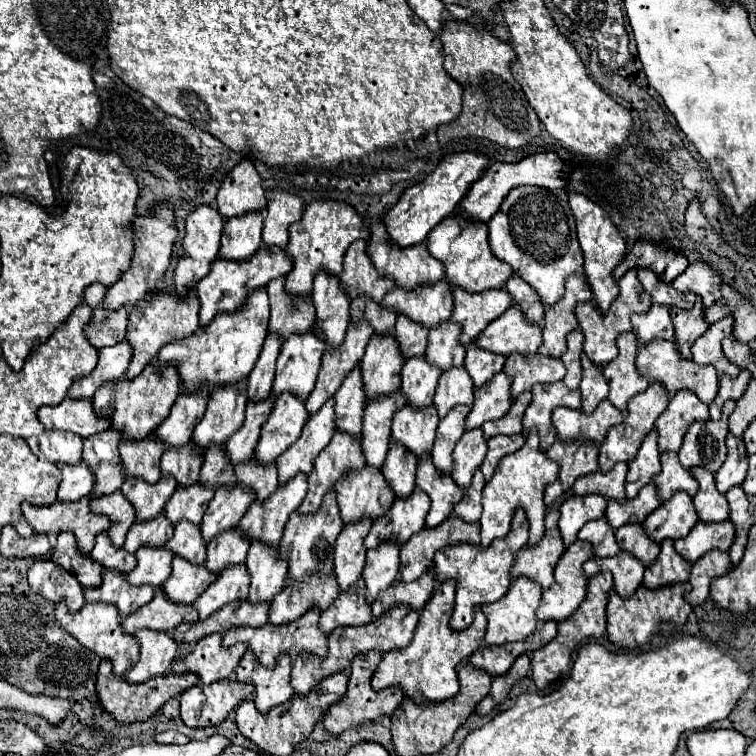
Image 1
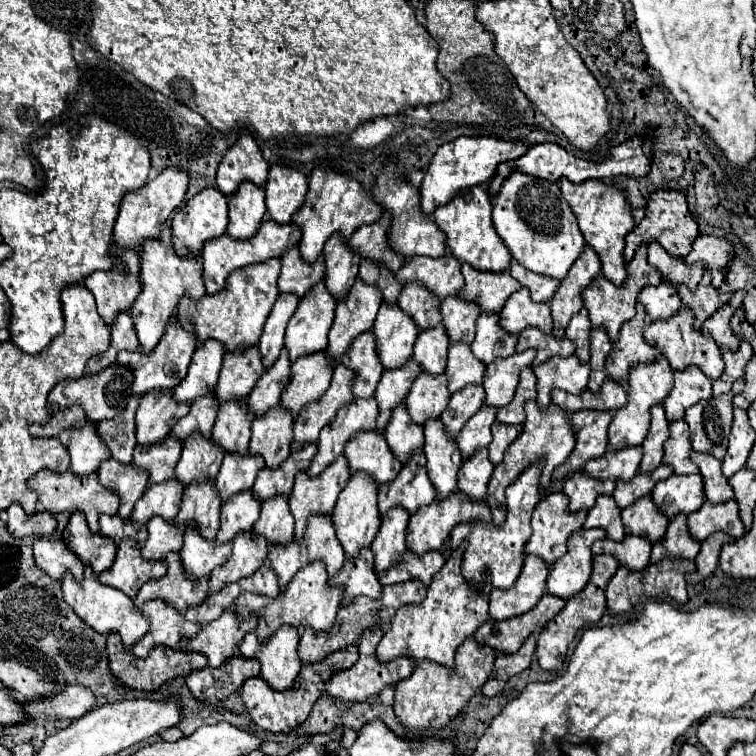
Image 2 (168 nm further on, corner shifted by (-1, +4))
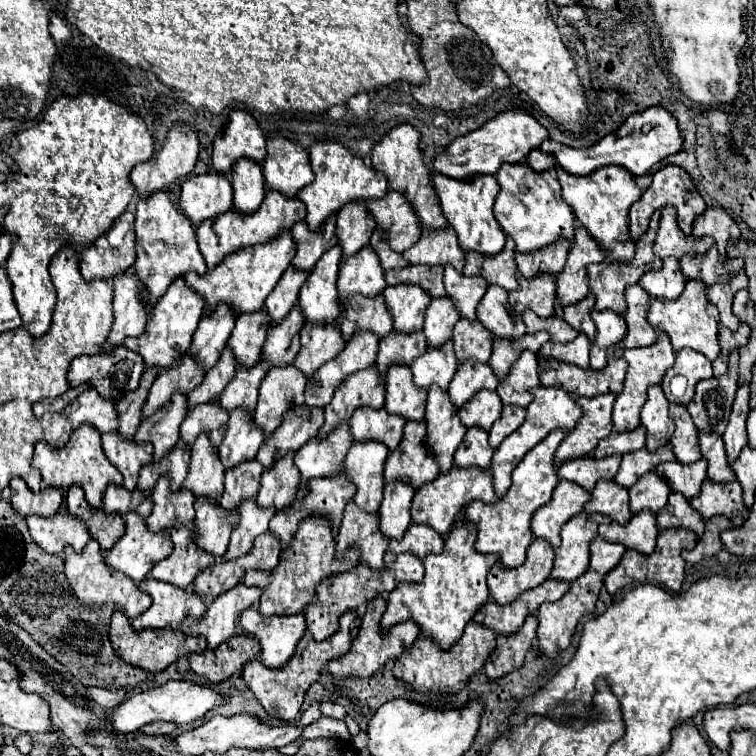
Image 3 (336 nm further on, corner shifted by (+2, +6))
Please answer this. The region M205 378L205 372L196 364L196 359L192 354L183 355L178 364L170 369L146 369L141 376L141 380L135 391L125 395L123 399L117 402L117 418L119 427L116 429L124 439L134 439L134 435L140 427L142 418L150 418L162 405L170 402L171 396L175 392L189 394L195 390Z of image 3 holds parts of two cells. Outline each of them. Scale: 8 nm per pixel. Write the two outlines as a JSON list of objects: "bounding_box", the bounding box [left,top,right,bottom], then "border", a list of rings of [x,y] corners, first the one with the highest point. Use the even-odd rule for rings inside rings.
[{"bounding_box":[142,354,205,418],"border":[[[192,354],[183,355],[178,364],[170,369],[158,369],[155,381],[148,392],[147,402],[143,406],[142,418],[150,418],[162,405],[170,402],[175,392],[189,394],[205,378],[205,372],[196,364]]]},{"bounding_box":[116,369,158,439],"border":[[[146,369],[135,391],[125,395],[117,402],[117,418],[119,427],[116,429],[124,439],[134,439],[134,435],[140,427],[142,410],[147,402],[148,392],[158,375],[158,369]]]}]

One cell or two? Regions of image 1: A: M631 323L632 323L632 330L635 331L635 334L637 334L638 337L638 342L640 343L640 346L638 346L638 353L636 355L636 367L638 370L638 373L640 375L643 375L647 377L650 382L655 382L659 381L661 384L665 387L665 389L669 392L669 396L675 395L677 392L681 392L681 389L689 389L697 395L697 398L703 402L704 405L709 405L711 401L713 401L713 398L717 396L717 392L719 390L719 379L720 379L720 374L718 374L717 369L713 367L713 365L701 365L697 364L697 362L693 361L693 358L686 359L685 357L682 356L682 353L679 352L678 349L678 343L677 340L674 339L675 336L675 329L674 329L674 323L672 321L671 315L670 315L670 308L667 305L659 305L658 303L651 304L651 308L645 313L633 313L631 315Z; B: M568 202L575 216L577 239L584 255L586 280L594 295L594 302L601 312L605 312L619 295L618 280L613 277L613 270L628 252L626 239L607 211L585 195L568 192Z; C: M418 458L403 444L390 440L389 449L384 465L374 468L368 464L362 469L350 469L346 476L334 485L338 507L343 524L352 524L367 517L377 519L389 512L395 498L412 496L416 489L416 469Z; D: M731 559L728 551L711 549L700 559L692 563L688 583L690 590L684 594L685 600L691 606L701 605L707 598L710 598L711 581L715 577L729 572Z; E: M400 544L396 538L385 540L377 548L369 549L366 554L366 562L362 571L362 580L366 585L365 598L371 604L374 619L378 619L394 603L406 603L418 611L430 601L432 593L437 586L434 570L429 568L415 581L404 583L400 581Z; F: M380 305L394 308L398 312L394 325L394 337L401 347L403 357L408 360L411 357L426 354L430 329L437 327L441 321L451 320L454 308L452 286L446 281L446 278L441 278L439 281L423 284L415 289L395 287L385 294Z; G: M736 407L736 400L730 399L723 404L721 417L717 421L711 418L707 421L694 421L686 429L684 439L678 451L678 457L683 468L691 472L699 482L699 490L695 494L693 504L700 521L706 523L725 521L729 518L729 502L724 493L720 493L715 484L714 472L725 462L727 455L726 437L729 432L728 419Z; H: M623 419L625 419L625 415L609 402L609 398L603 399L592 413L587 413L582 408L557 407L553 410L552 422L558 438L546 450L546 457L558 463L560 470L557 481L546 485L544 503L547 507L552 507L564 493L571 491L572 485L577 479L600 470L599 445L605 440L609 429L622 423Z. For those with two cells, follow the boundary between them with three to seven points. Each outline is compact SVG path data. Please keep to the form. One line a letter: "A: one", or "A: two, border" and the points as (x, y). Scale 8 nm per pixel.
A: two, border (673, 339), (652, 338), (640, 344)
B: one
C: two, border (380, 468), (382, 475), (396, 497)
D: one
E: two, border (398, 579), (383, 588), (376, 595), (376, 599), (372, 604)
F: two, border (398, 314), (404, 314), (429, 329)
G: two, border (687, 469), (698, 465), (708, 468), (713, 472)
H: two, border (558, 438), (587, 440), (598, 445)

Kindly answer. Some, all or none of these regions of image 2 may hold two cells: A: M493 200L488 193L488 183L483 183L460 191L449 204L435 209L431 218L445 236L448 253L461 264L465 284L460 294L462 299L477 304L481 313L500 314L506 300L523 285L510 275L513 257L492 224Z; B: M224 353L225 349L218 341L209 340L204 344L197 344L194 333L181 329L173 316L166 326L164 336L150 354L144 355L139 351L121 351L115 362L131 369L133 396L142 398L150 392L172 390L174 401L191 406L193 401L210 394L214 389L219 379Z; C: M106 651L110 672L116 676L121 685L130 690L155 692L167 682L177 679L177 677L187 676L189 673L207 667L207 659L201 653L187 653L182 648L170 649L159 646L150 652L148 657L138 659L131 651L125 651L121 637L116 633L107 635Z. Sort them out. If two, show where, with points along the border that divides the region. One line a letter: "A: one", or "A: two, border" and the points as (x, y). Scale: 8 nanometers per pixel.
A: two, border (460, 263), (465, 262), (482, 271), (501, 272), (508, 270)
B: two, border (197, 344), (187, 367), (187, 372), (173, 390)
C: one

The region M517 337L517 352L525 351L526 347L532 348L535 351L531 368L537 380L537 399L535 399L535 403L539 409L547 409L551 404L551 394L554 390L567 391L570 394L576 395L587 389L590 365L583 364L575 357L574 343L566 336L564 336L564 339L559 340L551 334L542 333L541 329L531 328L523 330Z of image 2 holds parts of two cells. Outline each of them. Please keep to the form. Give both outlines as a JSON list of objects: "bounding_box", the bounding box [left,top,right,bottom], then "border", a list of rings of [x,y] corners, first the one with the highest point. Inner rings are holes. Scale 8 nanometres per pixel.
[{"bounding_box":[517,329,575,370],"border":[[[525,329],[517,337],[517,352],[525,351],[526,347],[535,351],[534,360],[531,363],[532,370],[536,369],[538,365],[546,363],[550,358],[570,357],[575,352],[574,343],[566,336],[559,340],[551,334],[542,333],[541,329]]]},{"bounding_box":[533,355,590,409],"border":[[[575,355],[553,357],[538,365],[533,373],[537,380],[535,403],[539,409],[547,409],[551,404],[552,391],[562,390],[576,395],[587,389],[590,365],[583,364]]]}]

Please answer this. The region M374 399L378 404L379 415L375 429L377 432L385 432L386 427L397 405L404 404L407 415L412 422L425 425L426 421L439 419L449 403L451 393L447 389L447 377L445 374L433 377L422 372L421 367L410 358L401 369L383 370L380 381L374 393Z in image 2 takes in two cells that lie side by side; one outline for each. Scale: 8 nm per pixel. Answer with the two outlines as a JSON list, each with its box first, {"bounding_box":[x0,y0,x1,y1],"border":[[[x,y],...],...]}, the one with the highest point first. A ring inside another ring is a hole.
[{"bounding_box":[373,358,423,432],"border":[[[412,358],[401,369],[383,370],[373,396],[379,410],[375,427],[377,432],[385,432],[392,411],[406,399],[406,394],[420,373],[423,373],[421,367]]]},{"bounding_box":[403,372,450,425],"border":[[[423,372],[415,379],[403,404],[412,422],[425,425],[426,421],[441,417],[450,397],[445,374],[433,377]]]}]

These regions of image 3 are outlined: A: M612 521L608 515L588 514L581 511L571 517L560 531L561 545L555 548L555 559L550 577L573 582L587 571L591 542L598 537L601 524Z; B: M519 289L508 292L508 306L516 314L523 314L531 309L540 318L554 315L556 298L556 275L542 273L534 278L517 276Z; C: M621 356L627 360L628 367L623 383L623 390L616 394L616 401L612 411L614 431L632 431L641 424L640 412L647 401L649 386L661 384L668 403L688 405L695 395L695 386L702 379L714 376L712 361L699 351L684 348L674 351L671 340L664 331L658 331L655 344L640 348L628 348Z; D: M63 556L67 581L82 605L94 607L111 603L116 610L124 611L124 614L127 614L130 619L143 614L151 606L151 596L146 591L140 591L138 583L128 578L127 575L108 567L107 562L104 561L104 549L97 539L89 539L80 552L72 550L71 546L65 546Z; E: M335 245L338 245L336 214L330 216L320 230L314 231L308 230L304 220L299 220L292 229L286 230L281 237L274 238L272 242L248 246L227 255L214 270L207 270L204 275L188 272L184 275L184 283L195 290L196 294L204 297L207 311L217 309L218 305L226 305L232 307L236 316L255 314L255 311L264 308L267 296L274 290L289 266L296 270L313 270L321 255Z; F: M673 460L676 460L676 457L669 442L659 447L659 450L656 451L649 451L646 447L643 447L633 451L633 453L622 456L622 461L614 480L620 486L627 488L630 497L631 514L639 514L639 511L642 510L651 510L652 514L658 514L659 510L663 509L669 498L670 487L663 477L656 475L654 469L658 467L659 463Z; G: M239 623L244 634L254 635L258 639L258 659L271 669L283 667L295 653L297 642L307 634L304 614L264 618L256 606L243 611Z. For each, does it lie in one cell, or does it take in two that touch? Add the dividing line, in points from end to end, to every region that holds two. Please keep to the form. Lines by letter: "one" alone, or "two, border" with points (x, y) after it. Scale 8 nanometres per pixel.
A: one
B: one
C: two, border (676, 351), (673, 364), (664, 373), (661, 383)
D: one
E: two, border (290, 230), (291, 239), (296, 246), (295, 254), (291, 259), (292, 265)
F: two, border (653, 470), (643, 474), (627, 489)
G: one

